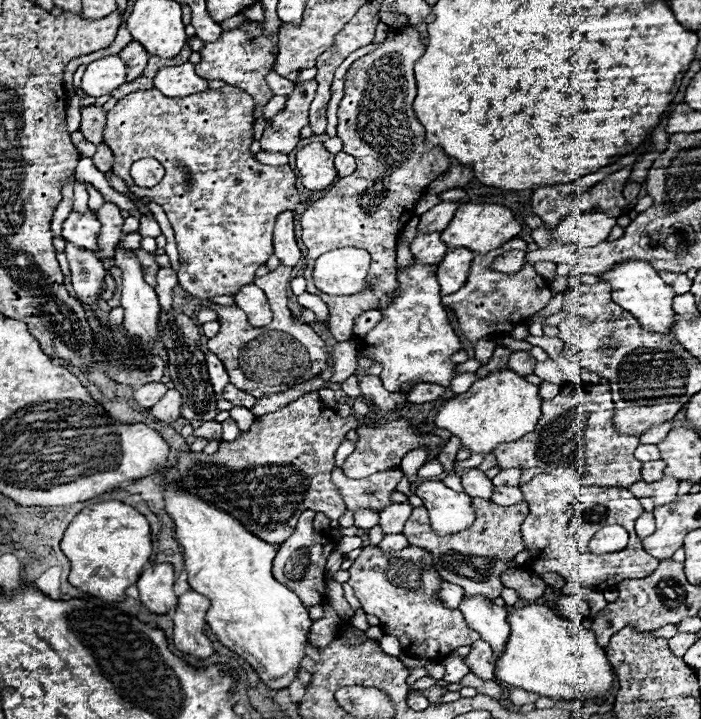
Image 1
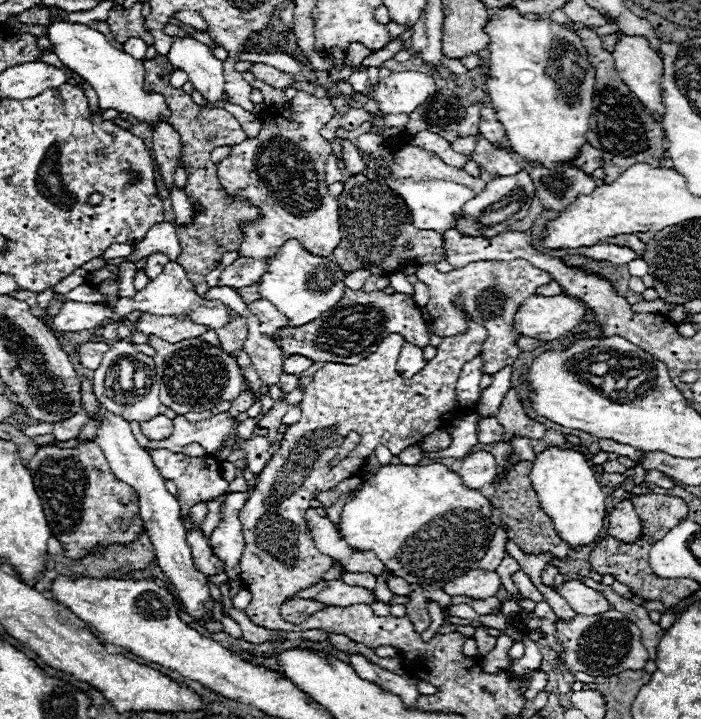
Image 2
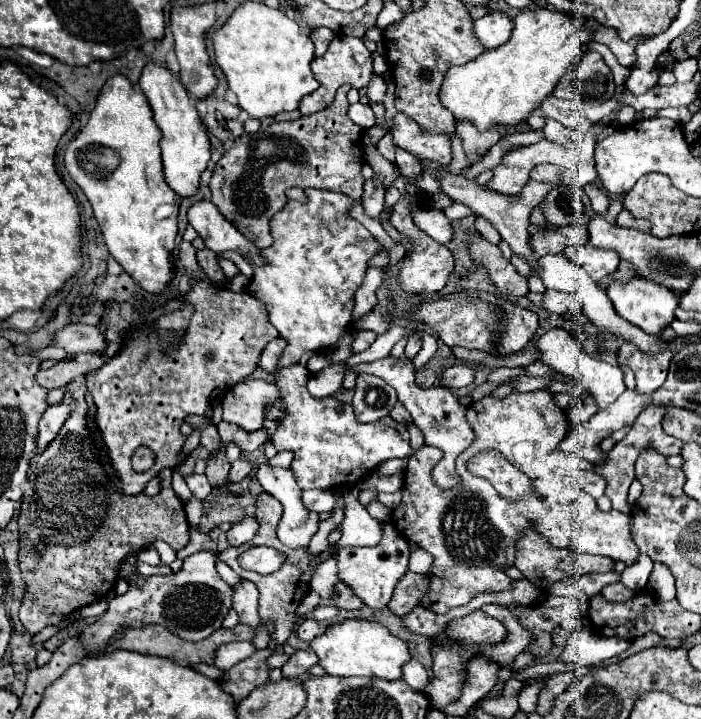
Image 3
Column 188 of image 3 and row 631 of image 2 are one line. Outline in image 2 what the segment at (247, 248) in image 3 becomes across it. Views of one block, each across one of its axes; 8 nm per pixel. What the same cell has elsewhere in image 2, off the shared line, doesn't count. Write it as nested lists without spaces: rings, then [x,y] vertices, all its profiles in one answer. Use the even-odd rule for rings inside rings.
[[[80,378],[82,380],[82,406],[90,412],[90,418],[98,418],[98,414],[104,414],[106,420],[102,424],[98,424],[98,438],[96,444],[102,448],[110,468],[114,470],[116,478],[120,478],[122,482],[130,484],[136,488],[138,496],[140,496],[140,518],[144,522],[144,532],[150,536],[154,550],[156,550],[156,562],[162,568],[162,572],[166,574],[166,578],[170,580],[170,584],[174,586],[178,598],[182,600],[186,612],[200,622],[206,630],[210,632],[222,632],[224,626],[220,620],[212,618],[212,596],[210,596],[210,588],[208,588],[208,578],[198,572],[194,568],[192,556],[190,556],[190,548],[186,542],[186,526],[180,518],[180,504],[176,500],[176,496],[168,494],[166,486],[164,486],[164,478],[160,476],[160,472],[156,470],[152,458],[148,456],[146,448],[142,448],[130,430],[130,424],[124,422],[120,416],[110,414],[100,402],[96,402],[96,396],[92,392],[92,384],[88,382],[88,378]]]

